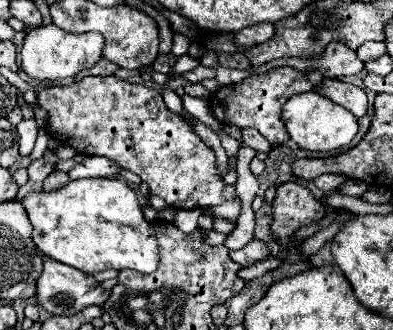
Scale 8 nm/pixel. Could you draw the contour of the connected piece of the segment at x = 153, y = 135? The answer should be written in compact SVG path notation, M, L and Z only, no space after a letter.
M86 76L70 86L42 90L38 100L48 112L46 132L56 142L72 146L78 154L106 156L132 170L172 208L204 208L238 199L234 186L226 185L218 174L214 150L166 108L158 90L124 82L118 76Z

